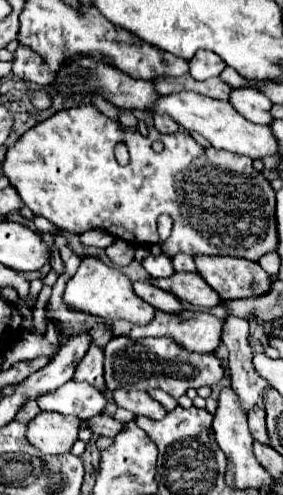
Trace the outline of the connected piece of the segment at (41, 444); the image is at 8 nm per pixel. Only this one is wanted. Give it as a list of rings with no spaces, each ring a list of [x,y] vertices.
[[[40,412],[28,422],[26,440],[42,454],[66,454],[78,440],[80,420],[56,412]]]

